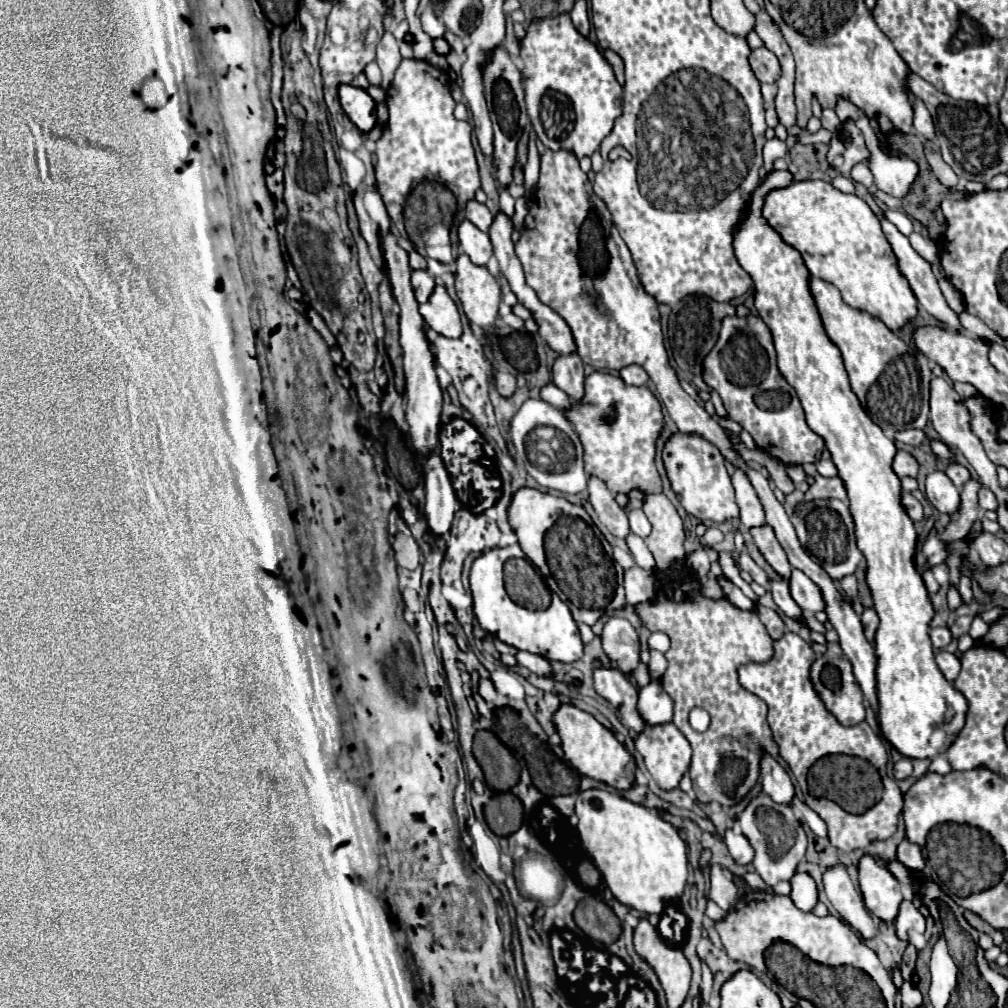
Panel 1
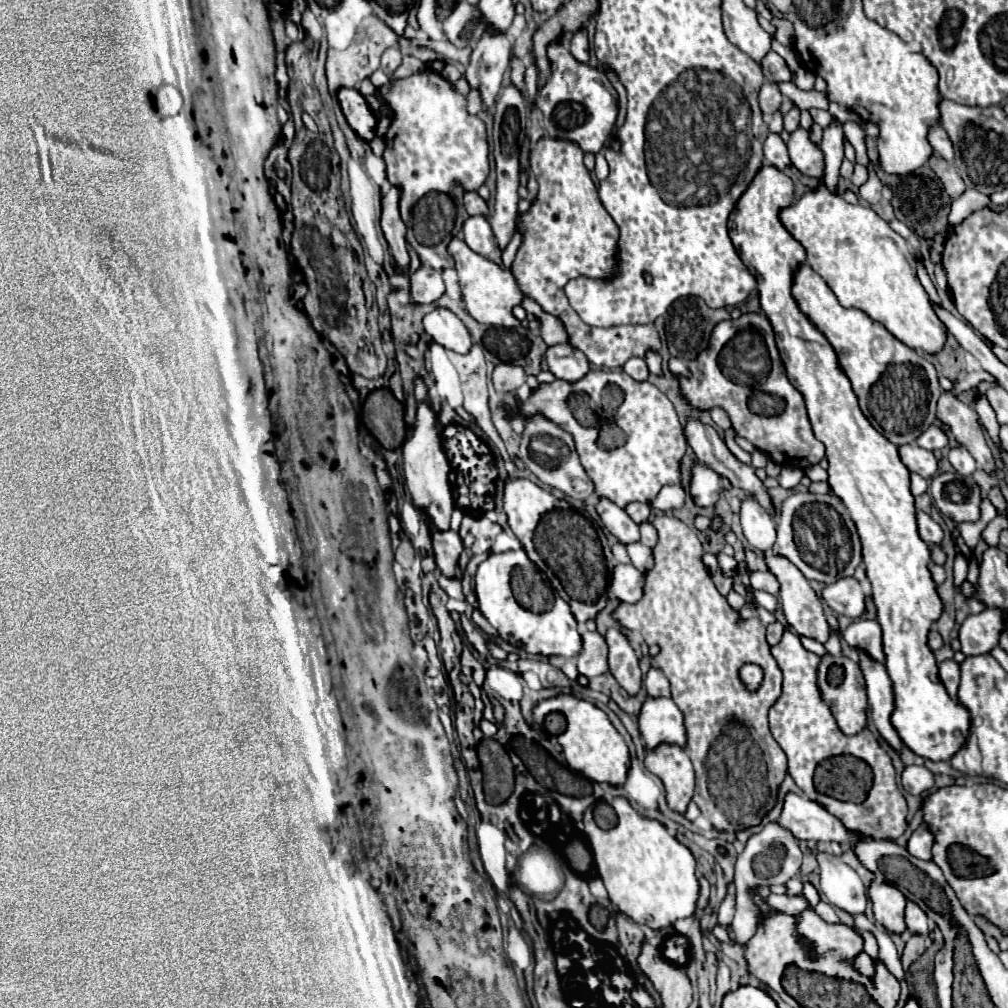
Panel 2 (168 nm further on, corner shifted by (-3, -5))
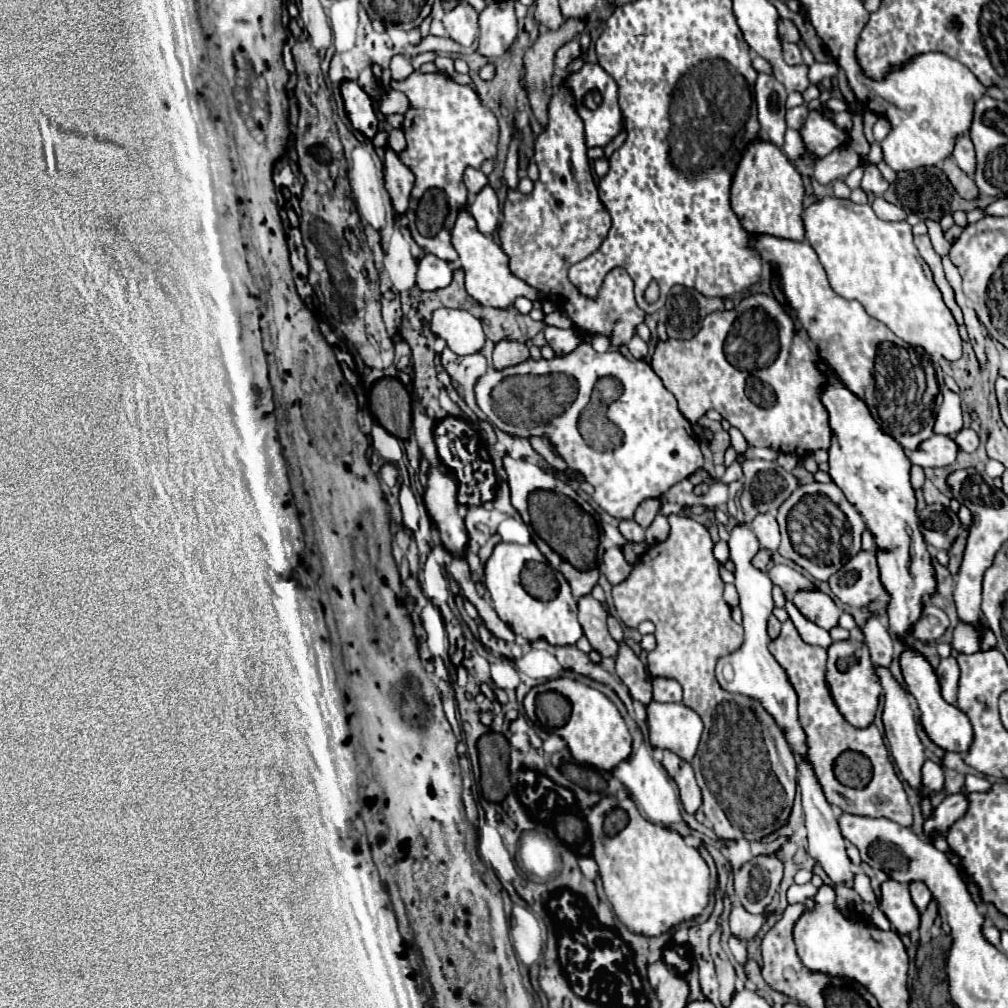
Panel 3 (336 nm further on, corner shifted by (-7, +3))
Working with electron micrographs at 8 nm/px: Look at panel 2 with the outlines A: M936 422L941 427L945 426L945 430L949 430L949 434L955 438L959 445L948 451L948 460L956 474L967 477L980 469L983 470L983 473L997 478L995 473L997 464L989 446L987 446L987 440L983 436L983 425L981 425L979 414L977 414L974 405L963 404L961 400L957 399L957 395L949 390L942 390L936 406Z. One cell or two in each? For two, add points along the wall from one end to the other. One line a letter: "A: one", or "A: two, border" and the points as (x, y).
A: two, border (959, 446), (971, 456), (978, 468)

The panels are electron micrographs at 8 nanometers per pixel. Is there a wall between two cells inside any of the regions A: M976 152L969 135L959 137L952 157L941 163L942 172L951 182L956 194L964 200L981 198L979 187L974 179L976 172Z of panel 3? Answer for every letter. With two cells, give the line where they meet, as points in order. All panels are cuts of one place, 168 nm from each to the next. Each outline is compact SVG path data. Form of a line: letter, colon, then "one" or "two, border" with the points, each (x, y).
A: two, border (952, 156), (954, 162), (965, 173), (973, 177)

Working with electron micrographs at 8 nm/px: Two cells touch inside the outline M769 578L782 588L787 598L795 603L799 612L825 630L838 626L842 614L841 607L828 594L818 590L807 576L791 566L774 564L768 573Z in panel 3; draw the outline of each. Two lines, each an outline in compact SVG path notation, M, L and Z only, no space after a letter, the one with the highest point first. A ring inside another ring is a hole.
M774 564L768 575L773 581L773 585L776 584L779 588L782 588L787 598L800 591L814 591L818 589L807 576L803 576L801 572L797 572L791 566Z
M818 589L800 591L790 597L790 600L795 603L803 616L806 616L817 626L828 631L838 626L837 622L843 611L828 594L824 594Z

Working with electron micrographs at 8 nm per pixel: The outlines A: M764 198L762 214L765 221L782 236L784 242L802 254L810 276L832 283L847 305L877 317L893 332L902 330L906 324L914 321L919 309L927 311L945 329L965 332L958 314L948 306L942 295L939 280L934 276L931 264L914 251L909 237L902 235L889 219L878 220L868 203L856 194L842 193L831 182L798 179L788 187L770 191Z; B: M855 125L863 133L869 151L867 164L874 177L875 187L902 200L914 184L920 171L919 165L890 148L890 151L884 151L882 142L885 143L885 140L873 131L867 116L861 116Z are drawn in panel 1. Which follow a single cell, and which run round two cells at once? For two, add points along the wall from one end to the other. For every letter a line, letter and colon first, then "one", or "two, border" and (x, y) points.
A: two, border (881, 221), (881, 229), (895, 256), (896, 266), (907, 281), (920, 308)
B: one

